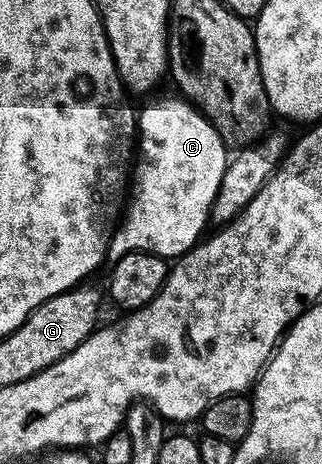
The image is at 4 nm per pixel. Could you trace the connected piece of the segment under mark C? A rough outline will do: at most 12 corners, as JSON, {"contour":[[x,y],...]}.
{"contour":[[183,97],[139,108],[113,260],[201,242],[230,151]]}

